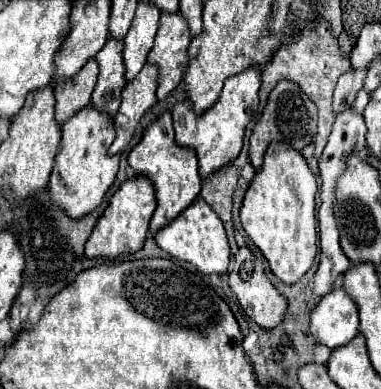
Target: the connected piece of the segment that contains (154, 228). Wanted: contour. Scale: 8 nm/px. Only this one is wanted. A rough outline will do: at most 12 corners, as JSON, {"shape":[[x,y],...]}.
{"shape":[[162,114],[128,154],[152,182],[150,236],[200,194],[194,150],[174,140]]}

